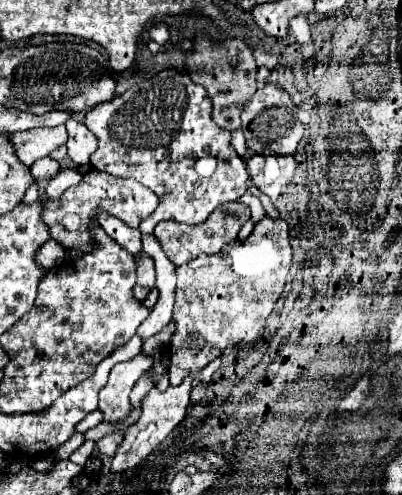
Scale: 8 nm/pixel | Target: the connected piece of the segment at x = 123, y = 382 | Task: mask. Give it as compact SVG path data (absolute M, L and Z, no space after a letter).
M142 354L128 362L120 362L112 368L108 384L100 390L100 410L104 412L106 422L114 422L120 416L128 416L132 410L130 390L134 388L134 380L138 380L144 370L152 366L152 356Z

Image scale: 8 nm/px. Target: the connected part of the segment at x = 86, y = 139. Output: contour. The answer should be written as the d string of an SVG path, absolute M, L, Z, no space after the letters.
M68 120L66 122L68 128L68 158L76 164L76 166L86 166L90 164L90 156L96 152L98 148L98 140L96 136L84 128L84 124L76 122L76 120Z

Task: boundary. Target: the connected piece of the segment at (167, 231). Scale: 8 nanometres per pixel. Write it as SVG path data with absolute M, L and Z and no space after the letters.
M232 202L232 204L222 204L220 208L216 208L216 212L212 212L212 216L208 216L208 220L204 224L186 226L186 224L180 224L176 220L160 222L154 228L154 236L160 242L164 254L176 266L182 266L190 260L194 260L198 254L218 254L228 242L236 240L240 228L248 222L248 218L250 218L250 208L240 204L240 202Z

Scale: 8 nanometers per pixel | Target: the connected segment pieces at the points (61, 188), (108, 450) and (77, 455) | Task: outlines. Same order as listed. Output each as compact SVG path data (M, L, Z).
M64 168L60 170L46 186L46 194L44 194L44 200L58 200L72 184L78 184L80 182L80 172L74 170L74 168Z
M108 434L108 436L104 436L104 438L102 438L100 442L96 442L96 444L98 444L100 452L114 456L114 452L116 452L116 448L120 446L122 440L124 440L124 436L120 436L120 434Z
M86 440L78 450L74 450L74 452L70 454L70 460L72 460L72 462L76 462L76 464L80 464L80 466L84 466L92 452L94 452L94 442Z

